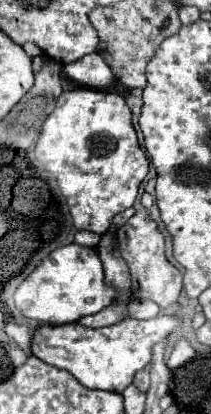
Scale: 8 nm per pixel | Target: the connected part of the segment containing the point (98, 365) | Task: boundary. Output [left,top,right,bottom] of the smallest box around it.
[32,316,182,392]

